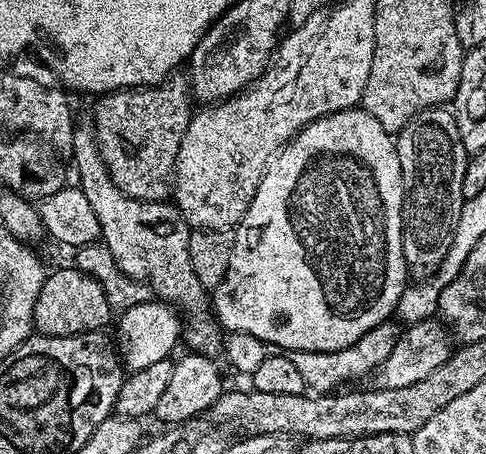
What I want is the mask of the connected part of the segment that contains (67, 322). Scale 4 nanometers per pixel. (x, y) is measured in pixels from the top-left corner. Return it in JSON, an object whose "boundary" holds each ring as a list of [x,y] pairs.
{"boundary":[[[75,266],[49,271],[34,306],[32,322],[41,336],[73,336],[83,332],[99,332],[107,329],[108,319],[114,316],[111,302],[102,286],[93,276],[79,272]]]}

